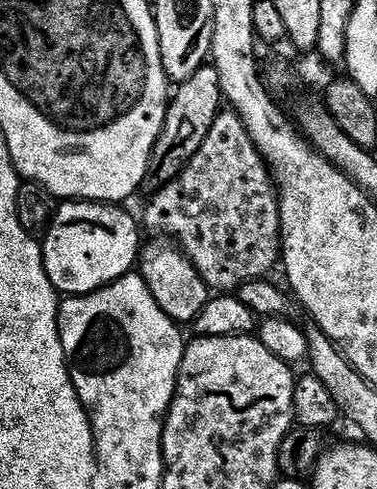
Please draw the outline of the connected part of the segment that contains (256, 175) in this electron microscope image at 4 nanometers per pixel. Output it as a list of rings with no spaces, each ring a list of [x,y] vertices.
[[[220,112],[193,160],[189,160],[182,174],[150,195],[151,203],[143,218],[141,214],[146,229],[148,226],[155,236],[166,236],[177,243],[211,292],[238,292],[245,284],[266,279],[270,275],[267,273],[281,262],[279,192],[266,161],[259,156],[247,158],[247,146],[249,150],[247,127],[240,123],[238,114]]]

